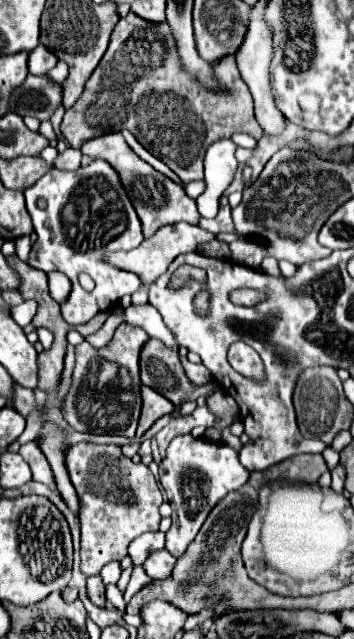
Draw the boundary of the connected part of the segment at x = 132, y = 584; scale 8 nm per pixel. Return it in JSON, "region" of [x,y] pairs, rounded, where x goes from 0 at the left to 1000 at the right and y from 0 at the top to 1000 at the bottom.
{"region":[[[379,886],[379,892],[373,892],[373,901],[367,901],[367,911],[362,911],[362,920],[356,920],[356,926],[350,926],[350,939],[362,942],[390,923],[401,923],[412,914],[424,914],[429,911],[429,905],[407,895],[407,889],[401,886]]]}

